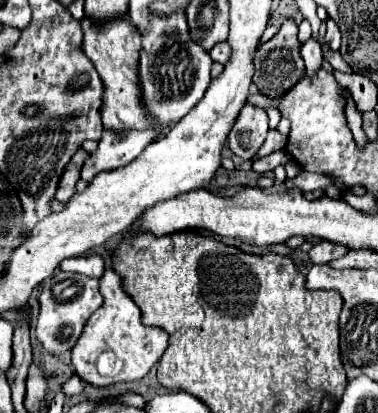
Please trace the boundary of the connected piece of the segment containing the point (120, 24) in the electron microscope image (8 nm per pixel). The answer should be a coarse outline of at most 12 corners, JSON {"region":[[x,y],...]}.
{"region":[[82,19],[84,53],[104,81],[104,129],[150,129],[132,23]]}

